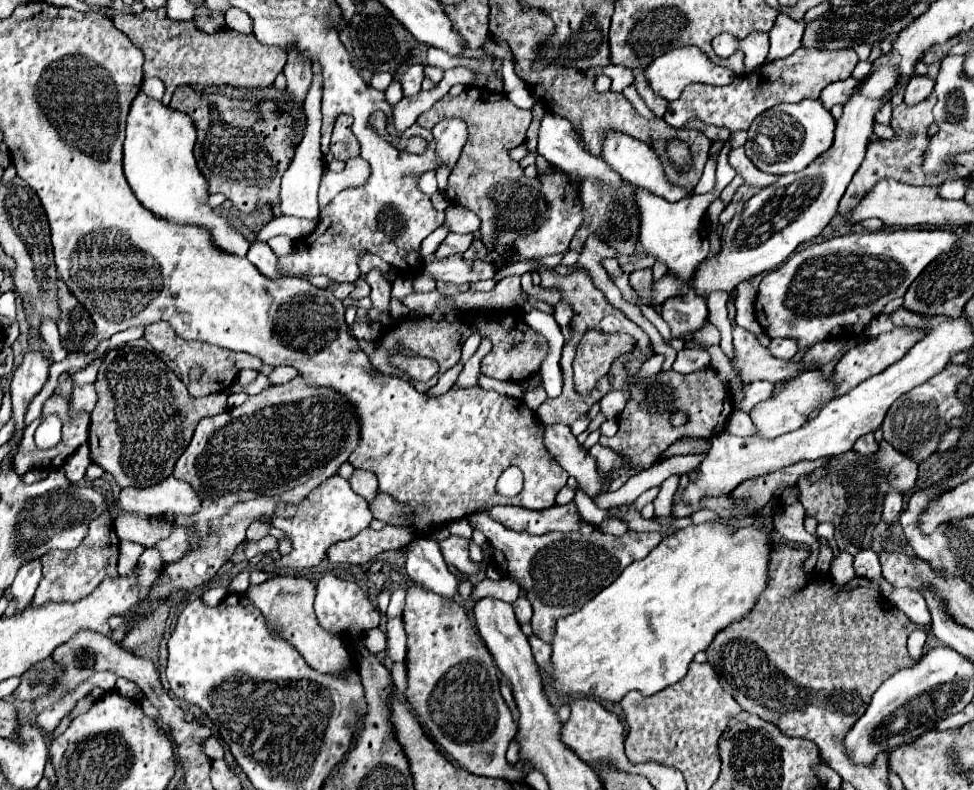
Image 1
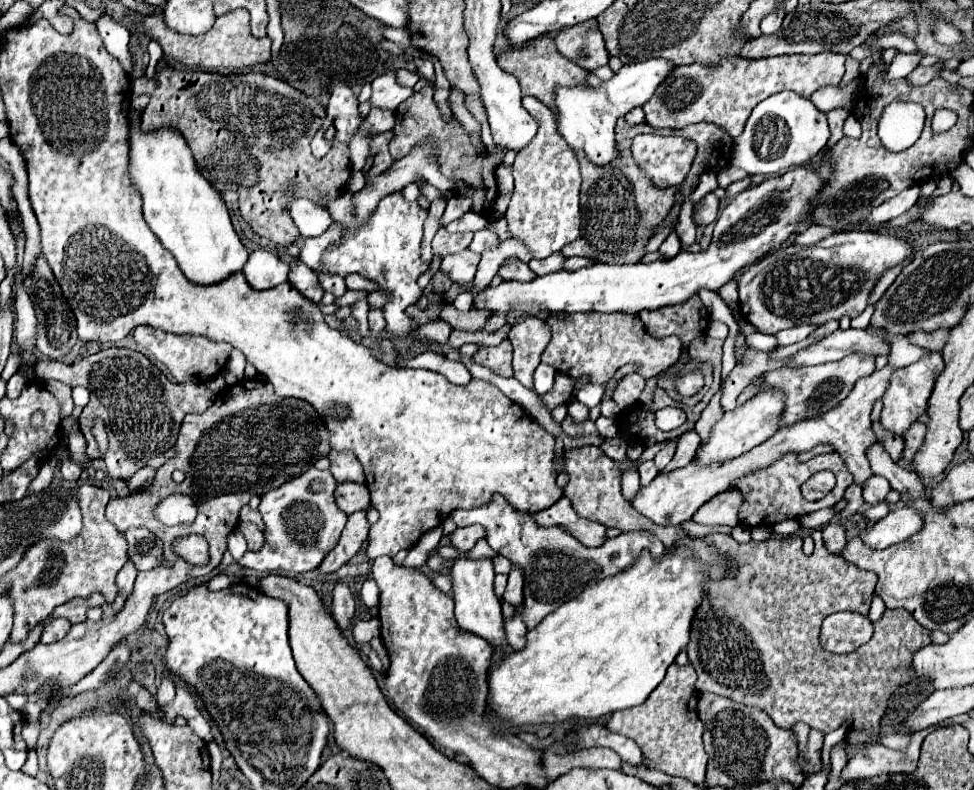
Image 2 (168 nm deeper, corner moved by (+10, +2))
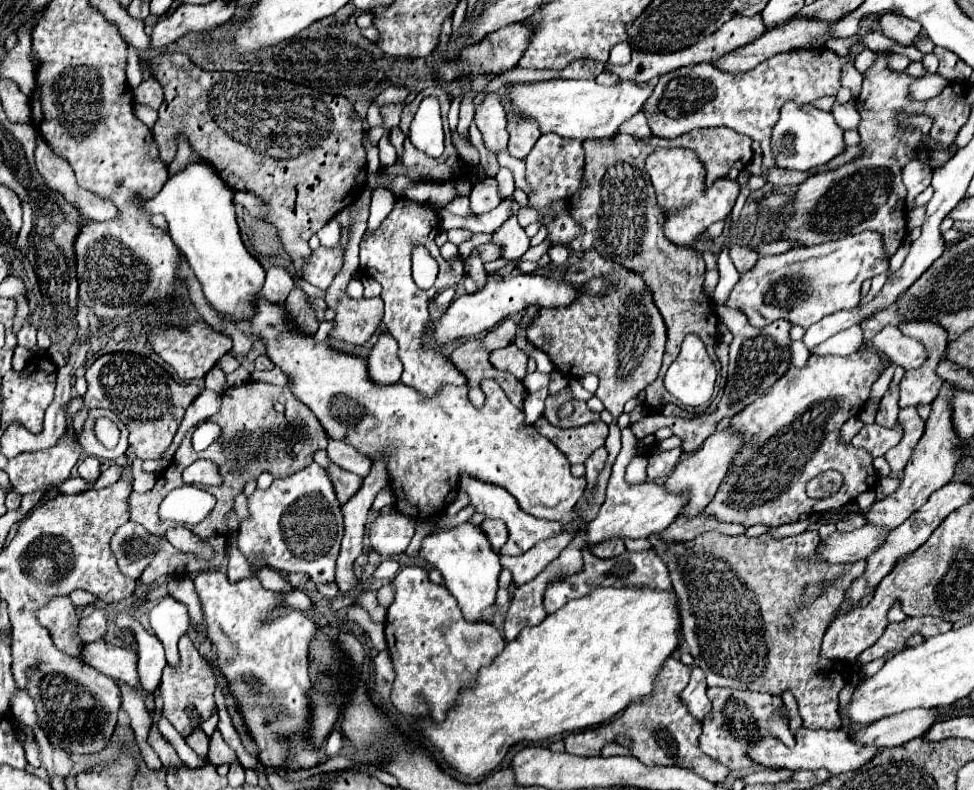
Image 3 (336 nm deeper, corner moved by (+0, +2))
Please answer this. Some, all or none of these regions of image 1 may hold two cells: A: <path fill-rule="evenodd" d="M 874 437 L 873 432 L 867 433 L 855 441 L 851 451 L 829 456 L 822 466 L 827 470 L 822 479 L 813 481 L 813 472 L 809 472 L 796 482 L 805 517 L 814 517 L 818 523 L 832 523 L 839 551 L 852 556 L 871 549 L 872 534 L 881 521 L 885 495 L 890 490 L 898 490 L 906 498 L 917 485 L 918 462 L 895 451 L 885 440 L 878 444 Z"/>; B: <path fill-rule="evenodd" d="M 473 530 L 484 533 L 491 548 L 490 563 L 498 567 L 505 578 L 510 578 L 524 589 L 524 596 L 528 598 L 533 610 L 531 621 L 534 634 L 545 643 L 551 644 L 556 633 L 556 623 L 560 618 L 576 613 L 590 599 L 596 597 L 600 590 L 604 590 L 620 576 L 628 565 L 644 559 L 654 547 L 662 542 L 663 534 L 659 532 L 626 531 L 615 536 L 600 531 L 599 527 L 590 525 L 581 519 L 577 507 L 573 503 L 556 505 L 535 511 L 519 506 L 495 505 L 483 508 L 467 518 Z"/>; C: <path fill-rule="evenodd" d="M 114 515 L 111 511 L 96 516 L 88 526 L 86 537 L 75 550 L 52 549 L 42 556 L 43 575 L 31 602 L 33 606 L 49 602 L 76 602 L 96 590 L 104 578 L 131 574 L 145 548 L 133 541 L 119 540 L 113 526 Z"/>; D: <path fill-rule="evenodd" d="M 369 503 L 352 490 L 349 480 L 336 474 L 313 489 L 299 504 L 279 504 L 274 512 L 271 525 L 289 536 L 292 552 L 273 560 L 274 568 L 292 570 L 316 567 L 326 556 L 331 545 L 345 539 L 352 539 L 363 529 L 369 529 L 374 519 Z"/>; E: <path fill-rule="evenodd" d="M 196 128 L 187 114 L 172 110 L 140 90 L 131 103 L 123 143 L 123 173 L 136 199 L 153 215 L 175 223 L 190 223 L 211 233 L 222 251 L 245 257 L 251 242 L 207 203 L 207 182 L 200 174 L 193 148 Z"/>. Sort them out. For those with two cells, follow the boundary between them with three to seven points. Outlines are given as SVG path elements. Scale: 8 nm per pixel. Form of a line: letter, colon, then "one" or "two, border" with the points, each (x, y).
A: two, border (879, 444), (873, 453), (866, 456), (852, 449)
B: two, border (482, 511), (512, 530), (531, 534), (575, 530), (580, 517)
C: two, border (119, 540), (116, 563), (116, 570), (119, 573)
D: one
E: one

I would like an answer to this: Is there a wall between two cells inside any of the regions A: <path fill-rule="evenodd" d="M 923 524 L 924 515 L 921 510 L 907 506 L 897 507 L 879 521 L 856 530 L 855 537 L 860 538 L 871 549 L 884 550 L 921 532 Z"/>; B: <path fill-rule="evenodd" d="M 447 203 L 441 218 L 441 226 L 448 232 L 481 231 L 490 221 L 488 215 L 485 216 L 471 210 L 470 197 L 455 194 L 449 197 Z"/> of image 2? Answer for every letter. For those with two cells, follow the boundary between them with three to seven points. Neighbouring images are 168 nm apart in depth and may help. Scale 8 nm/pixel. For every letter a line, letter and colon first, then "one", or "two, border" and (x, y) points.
A: one
B: two, border (471, 210), (468, 210), (455, 220), (442, 225)

